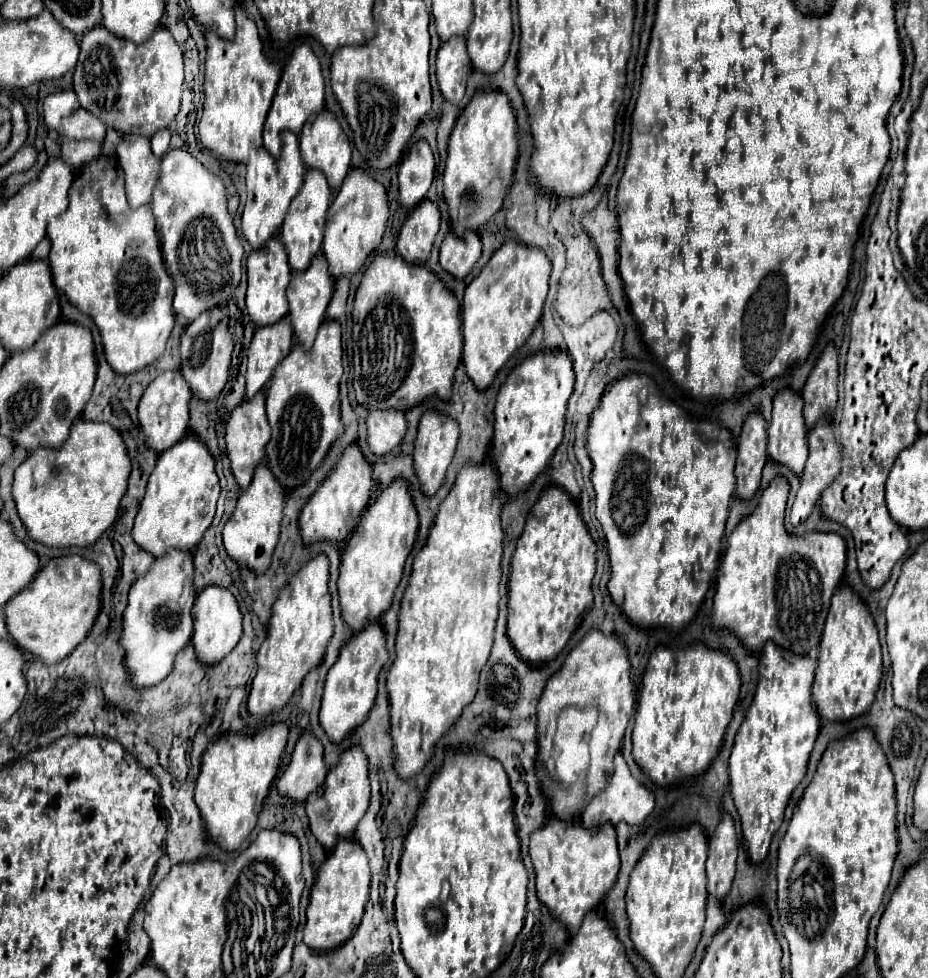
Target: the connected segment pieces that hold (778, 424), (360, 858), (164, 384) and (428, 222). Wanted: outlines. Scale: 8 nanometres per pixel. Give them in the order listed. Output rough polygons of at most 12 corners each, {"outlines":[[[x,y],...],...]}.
{"outlines":[[[774,395],[768,455],[802,475],[808,459],[802,397]],[[356,839],[322,863],[304,943],[340,947],[368,901],[370,867]],[[178,371],[144,391],[138,421],[162,453],[188,433],[192,391]],[[424,199],[404,221],[396,251],[424,265],[440,209]]]}

